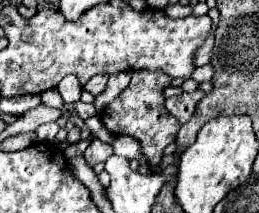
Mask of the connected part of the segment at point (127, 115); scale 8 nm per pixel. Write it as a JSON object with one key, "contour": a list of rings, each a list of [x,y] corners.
{"contour":[[[133,72],[129,86],[101,112],[101,122],[111,134],[129,134],[143,146],[147,160],[157,162],[163,148],[175,140],[181,124],[163,108],[163,90],[171,84],[171,78],[163,72]]]}

